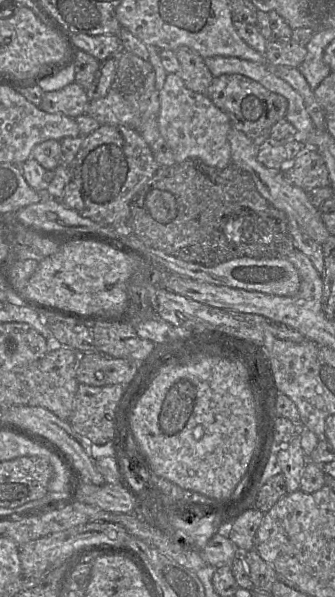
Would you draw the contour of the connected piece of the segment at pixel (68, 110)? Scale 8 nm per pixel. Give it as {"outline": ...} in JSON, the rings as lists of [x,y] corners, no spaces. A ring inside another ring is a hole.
{"outline":[[[71,83],[60,90],[44,93],[37,107],[49,114],[62,114],[75,119],[86,112],[88,102],[86,90],[77,83]]]}

